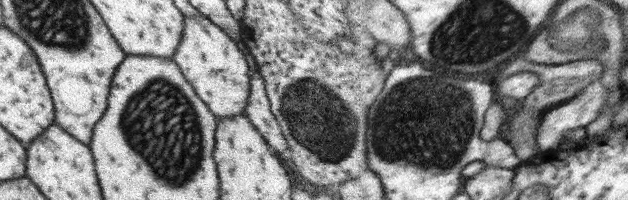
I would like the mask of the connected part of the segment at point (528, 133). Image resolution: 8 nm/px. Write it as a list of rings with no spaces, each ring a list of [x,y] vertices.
[[[596,59],[577,60],[572,63],[556,66],[540,66],[540,64],[534,62],[530,64],[530,62],[524,62],[524,60],[514,60],[514,62],[510,62],[508,68],[502,72],[500,79],[504,80],[504,78],[510,78],[512,74],[522,72],[522,70],[540,75],[540,77],[542,77],[542,84],[540,84],[530,96],[524,98],[522,109],[519,113],[512,114],[512,119],[506,122],[501,134],[502,138],[508,140],[514,149],[516,149],[516,154],[520,157],[522,164],[524,164],[533,160],[533,157],[542,157],[540,144],[538,144],[538,131],[540,131],[544,113],[551,108],[563,105],[569,99],[576,98],[588,84],[603,79],[606,70],[604,70],[604,64]]]

